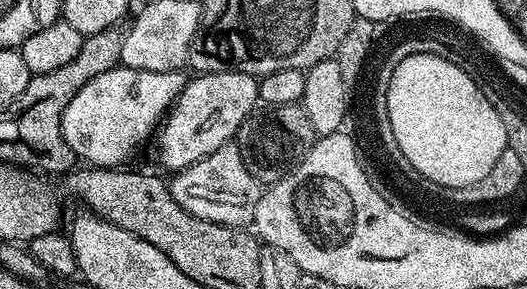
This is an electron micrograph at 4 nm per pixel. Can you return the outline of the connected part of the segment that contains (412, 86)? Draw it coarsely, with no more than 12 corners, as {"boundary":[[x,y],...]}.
{"boundary":[[411,55],[387,87],[399,151],[445,188],[509,148],[471,76]]}

